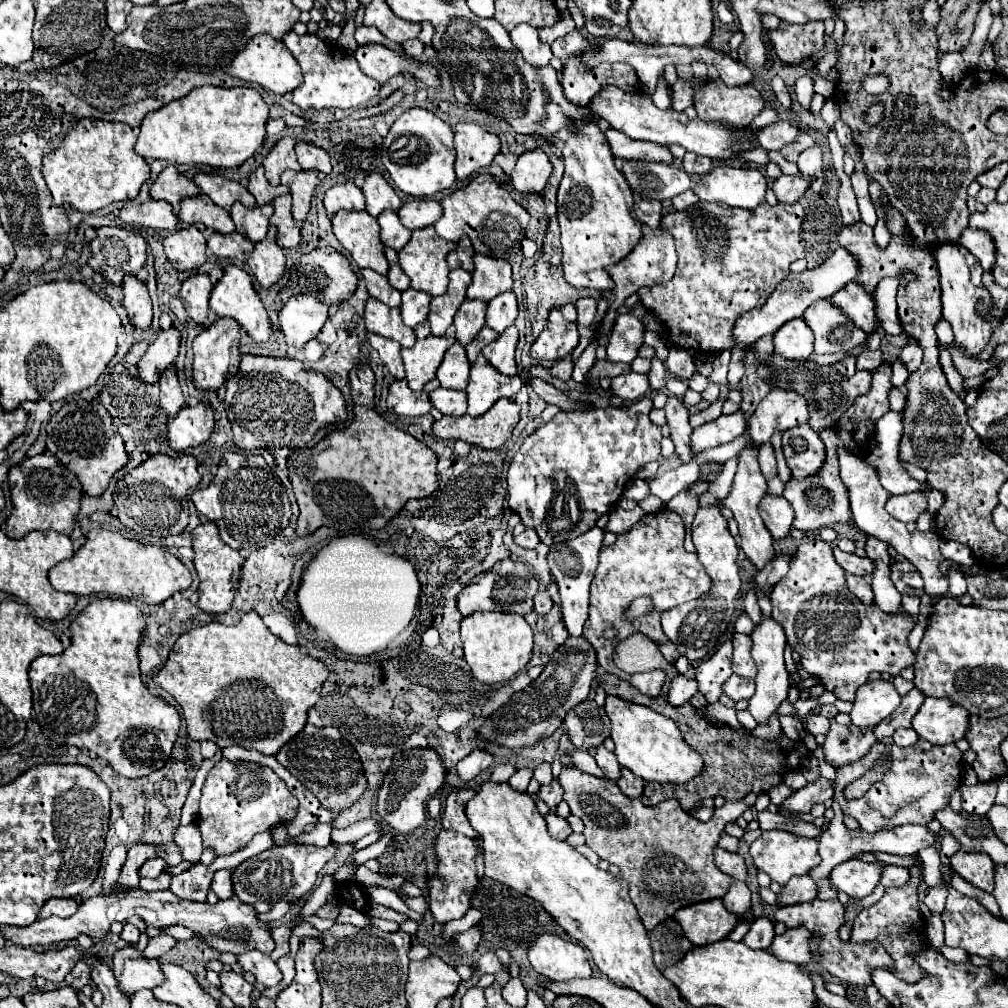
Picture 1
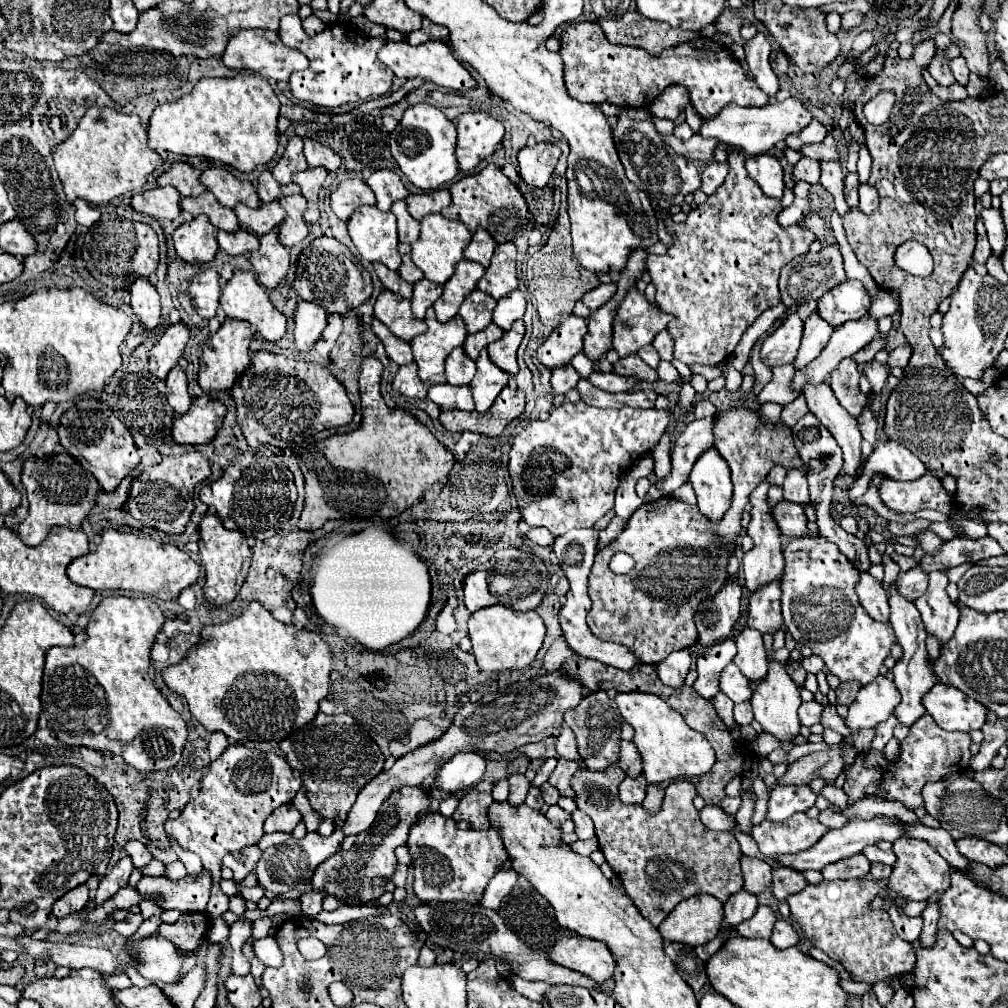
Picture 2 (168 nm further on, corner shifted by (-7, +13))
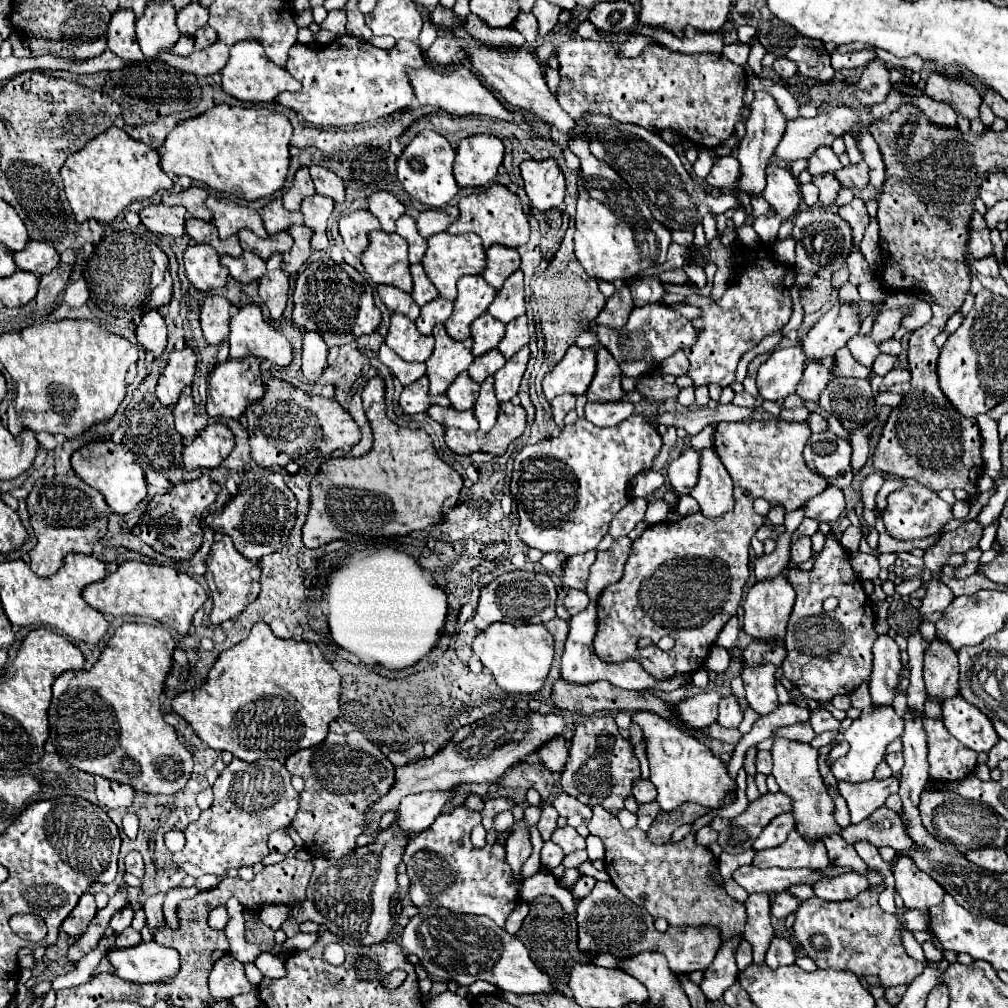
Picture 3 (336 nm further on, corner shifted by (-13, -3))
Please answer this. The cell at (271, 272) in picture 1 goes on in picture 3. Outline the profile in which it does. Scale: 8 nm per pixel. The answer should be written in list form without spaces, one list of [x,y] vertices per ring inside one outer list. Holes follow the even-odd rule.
[[[277,252],[267,260],[267,272],[259,280],[259,296],[267,304],[273,320],[281,318],[287,304],[287,292],[289,276],[281,268],[281,254]]]

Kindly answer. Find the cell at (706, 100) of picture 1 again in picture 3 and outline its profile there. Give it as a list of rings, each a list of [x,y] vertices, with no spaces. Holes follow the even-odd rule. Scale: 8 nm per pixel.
[[[573,38],[557,48],[557,60],[561,64],[557,98],[561,108],[575,120],[583,118],[585,112],[597,112],[603,116],[613,116],[619,122],[633,122],[655,132],[673,128],[695,146],[701,144],[707,148],[723,144],[731,136],[735,124],[743,120],[741,110],[745,108],[743,92],[747,76],[741,66],[733,64],[723,54],[679,54],[665,46],[653,44],[637,58],[619,58],[615,48],[605,42]]]

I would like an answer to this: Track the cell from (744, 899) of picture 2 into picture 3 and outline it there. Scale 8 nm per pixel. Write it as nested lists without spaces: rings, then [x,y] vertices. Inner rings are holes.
[[[733,936],[733,940],[725,940],[713,960],[713,964],[705,970],[705,980],[701,982],[701,990],[707,1000],[717,1000],[723,992],[737,982],[739,968],[735,964],[735,952],[741,942],[741,936]]]

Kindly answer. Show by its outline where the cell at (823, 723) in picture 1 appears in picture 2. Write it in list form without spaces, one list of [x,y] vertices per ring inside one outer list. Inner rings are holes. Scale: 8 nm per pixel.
[[[813,700],[813,702],[803,702],[803,704],[799,706],[801,724],[807,726],[807,728],[811,728],[813,724],[817,724],[819,718],[821,718],[821,710],[823,710],[823,706],[817,704],[815,700]]]

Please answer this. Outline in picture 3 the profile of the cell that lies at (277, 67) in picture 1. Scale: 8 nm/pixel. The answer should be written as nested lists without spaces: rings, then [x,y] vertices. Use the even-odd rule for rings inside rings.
[[[255,40],[237,42],[231,48],[229,60],[221,70],[221,86],[227,94],[249,102],[273,102],[283,90],[301,90],[301,82],[293,80],[293,76],[289,76],[285,68],[273,64],[265,56],[265,50],[261,48],[261,44],[257,44]]]

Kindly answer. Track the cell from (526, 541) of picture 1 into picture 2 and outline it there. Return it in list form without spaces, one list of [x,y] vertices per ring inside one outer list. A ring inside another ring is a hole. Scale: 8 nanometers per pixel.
[[[531,528],[527,538],[539,546],[551,546],[555,542],[555,536],[547,528]]]

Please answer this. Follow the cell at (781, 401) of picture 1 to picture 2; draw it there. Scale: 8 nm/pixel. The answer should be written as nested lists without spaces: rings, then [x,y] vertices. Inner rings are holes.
[[[871,314],[861,316],[859,320],[841,324],[839,328],[833,330],[831,340],[823,348],[821,356],[815,358],[809,366],[807,372],[797,372],[795,374],[795,388],[803,390],[803,380],[815,380],[815,382],[825,382],[827,376],[837,368],[837,364],[865,348],[875,336],[879,334],[877,330],[877,318]]]

